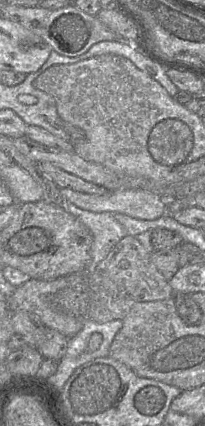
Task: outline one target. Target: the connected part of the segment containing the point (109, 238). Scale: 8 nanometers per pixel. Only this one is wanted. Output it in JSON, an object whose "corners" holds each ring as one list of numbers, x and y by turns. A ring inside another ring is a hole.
{"corners":[[71,202,66,203,66,209,78,218,92,234,91,261,86,271,86,273,91,273,105,259,112,248,127,235,126,230,112,213,90,212]]}

